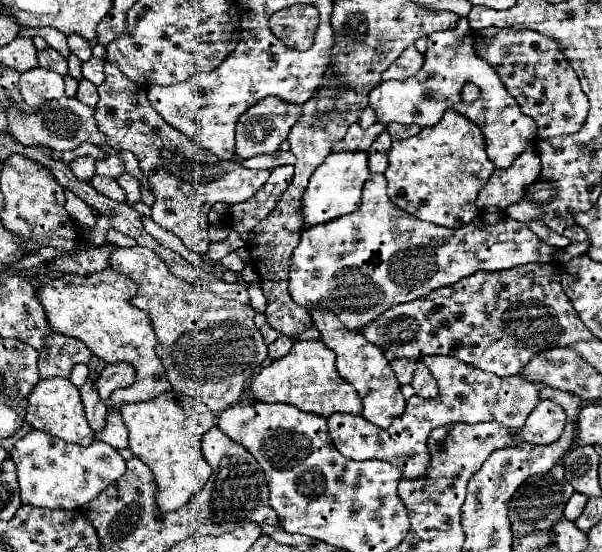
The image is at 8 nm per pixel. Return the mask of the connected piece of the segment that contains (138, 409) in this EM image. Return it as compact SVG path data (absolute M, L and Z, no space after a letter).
M166 391L142 403L124 403L120 413L130 431L132 453L154 473L158 507L162 511L176 511L186 505L210 477L210 465L200 451L200 443L204 433L216 425L214 413L200 399L176 391Z

